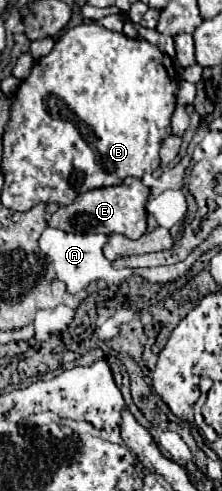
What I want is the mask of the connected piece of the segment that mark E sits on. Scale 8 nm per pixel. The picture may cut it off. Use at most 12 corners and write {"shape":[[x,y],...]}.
{"shape":[[139,178],[79,194],[49,218],[65,232],[145,234]]}

